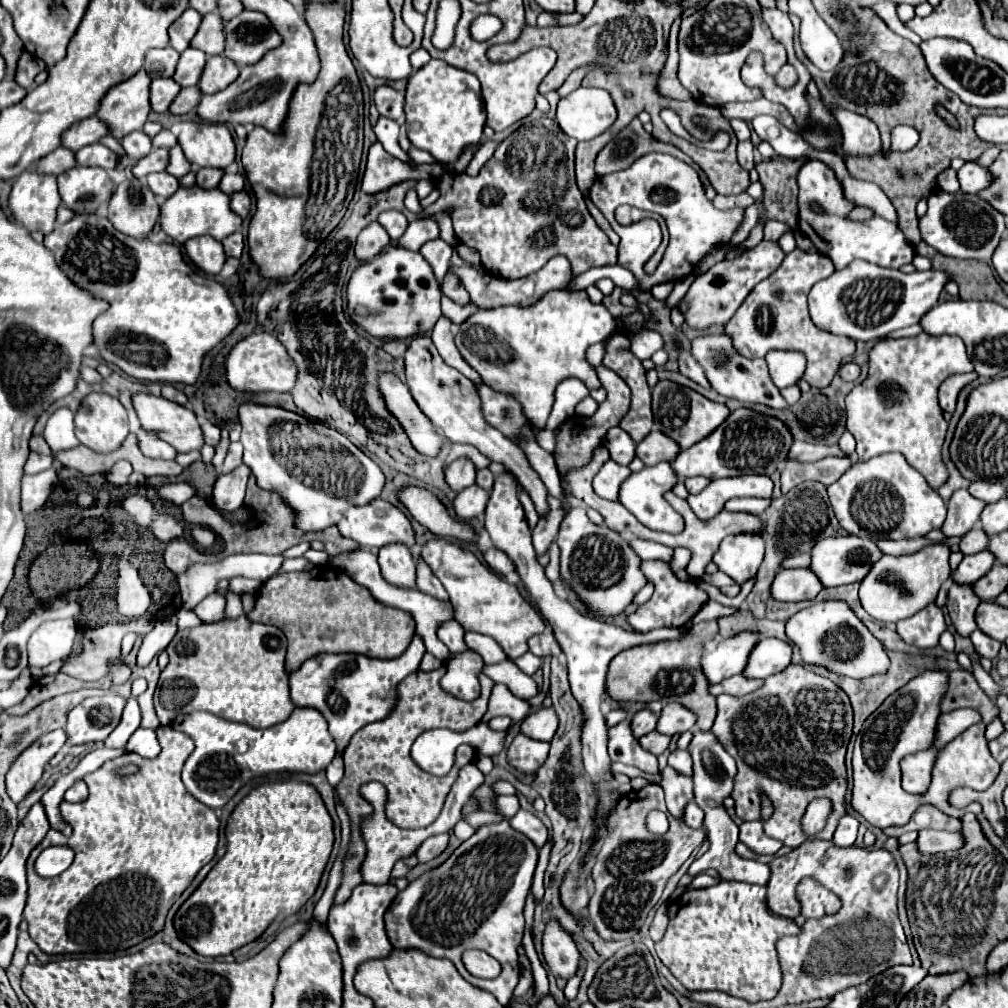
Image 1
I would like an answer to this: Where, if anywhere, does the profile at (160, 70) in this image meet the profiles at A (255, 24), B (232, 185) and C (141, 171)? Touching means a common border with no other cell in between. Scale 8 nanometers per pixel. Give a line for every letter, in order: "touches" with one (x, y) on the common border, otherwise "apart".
A: apart
B: apart
C: apart

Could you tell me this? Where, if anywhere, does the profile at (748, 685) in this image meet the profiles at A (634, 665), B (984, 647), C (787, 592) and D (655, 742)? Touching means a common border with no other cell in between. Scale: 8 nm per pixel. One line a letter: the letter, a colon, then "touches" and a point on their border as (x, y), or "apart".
A: touches (710, 692)
B: apart
C: apart
D: apart

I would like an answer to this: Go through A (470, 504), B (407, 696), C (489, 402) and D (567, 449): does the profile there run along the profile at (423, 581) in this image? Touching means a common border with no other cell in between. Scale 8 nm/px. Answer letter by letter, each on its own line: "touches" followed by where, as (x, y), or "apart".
A: apart
B: apart
C: apart
D: apart

